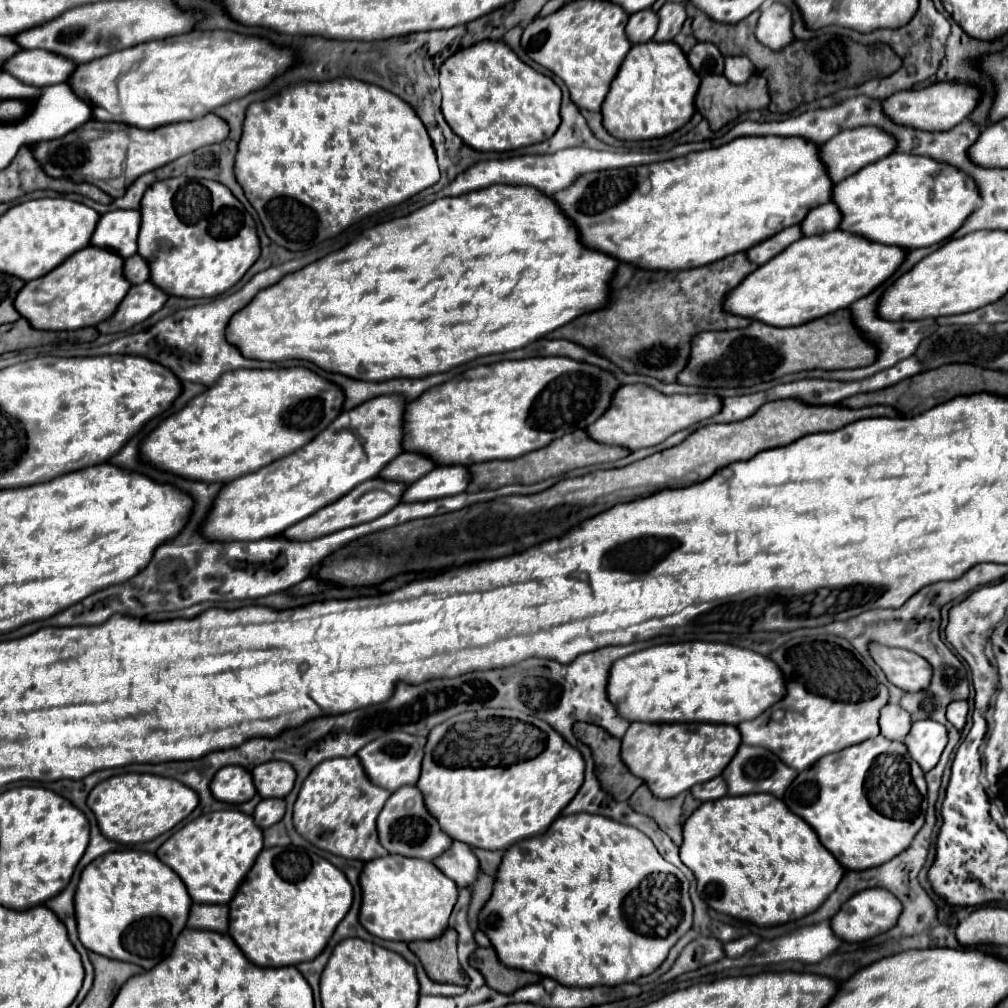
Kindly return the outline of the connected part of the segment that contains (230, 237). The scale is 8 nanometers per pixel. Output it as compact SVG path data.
M172 177L156 181L148 187L140 205L142 225L138 235L138 253L150 265L150 281L176 297L218 297L232 289L244 273L260 257L260 239L256 233L256 223L246 213L244 205L218 181Z

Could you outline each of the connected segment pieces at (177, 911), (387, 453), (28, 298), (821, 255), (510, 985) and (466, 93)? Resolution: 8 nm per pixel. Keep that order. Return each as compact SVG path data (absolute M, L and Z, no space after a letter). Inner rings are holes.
M124 849L94 859L80 877L74 907L80 941L98 955L152 969L170 955L190 915L186 885L154 853Z
M380 395L374 397L350 411L342 411L314 441L304 445L302 449L290 453L290 457L282 457L266 469L258 473L248 473L246 477L238 477L224 485L220 491L212 513L204 523L204 535L214 541L256 541L270 535L280 535L290 525L310 517L322 507L338 501L342 495L352 491L356 485L374 479L380 471L404 453L404 415L406 415L408 399L404 395Z
M88 245L86 249L80 249L72 257L68 257L48 275L28 281L18 293L14 305L36 329L64 331L96 327L114 315L128 289L132 287L122 273L122 265L124 259L118 257L118 253Z
M842 229L802 237L802 241L796 241L784 253L750 273L728 293L724 307L734 315L762 319L774 327L802 325L814 317L834 313L834 309L846 309L872 293L872 289L880 287L898 271L906 255L896 245L874 245L874 241L862 241L854 233L842 233Z
M478 947L472 955L470 955L470 965L476 967L484 977L486 983L500 993L514 993L516 989L530 985L530 983L538 983L542 981L542 975L534 975L530 971L522 971L522 969L510 969L506 965L502 965L496 957L494 947Z
M482 41L448 57L440 67L442 113L450 129L476 151L512 151L546 141L560 125L560 87L522 63L504 41Z

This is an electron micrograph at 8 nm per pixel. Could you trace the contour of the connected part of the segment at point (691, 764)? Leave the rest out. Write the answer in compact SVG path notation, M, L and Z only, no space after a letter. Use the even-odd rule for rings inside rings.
M630 723L626 735L622 737L622 761L626 767L640 779L646 781L648 789L660 797L660 799L672 799L674 795L688 791L696 783L710 781L712 777L718 777L722 769L730 763L730 757L738 751L738 745L742 743L740 733L734 725L722 725L722 723Z

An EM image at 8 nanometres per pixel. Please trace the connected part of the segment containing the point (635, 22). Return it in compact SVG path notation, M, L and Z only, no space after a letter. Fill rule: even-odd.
M652 9L640 11L630 15L630 21L626 25L626 35L630 39L630 43L646 43L654 37L656 33L656 25L658 25L658 17Z

